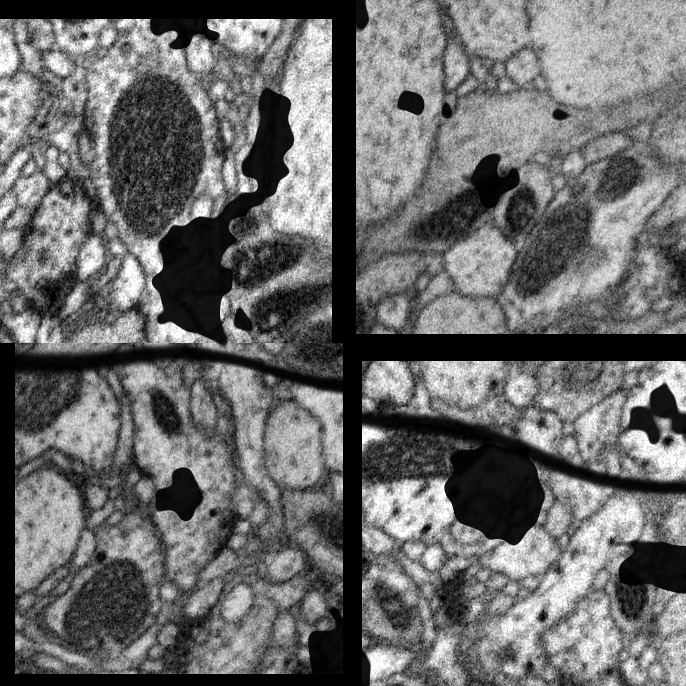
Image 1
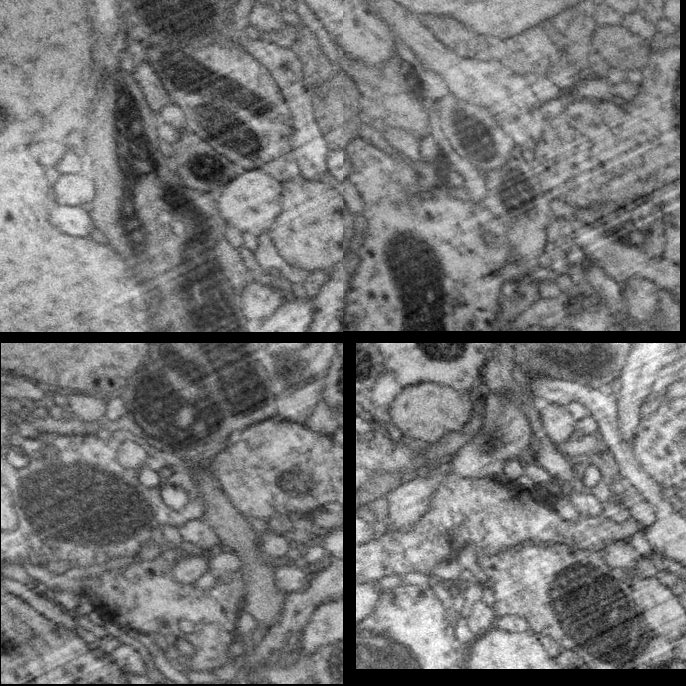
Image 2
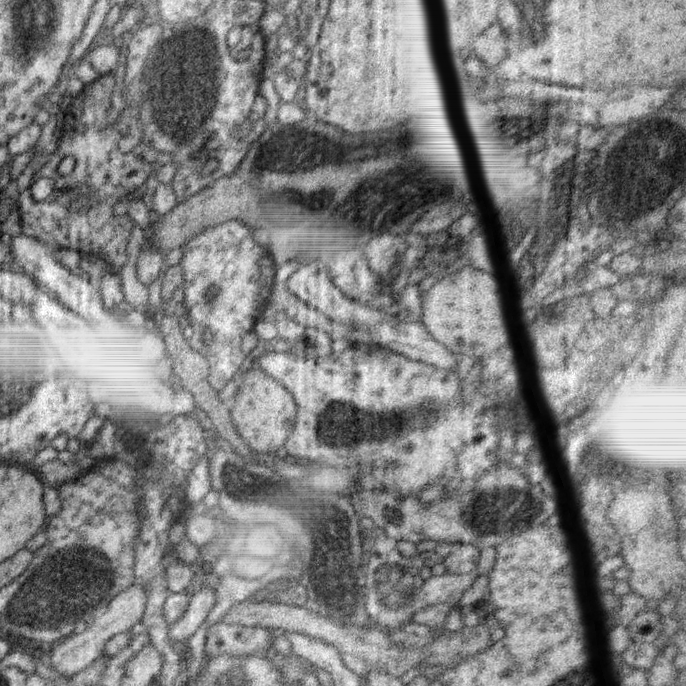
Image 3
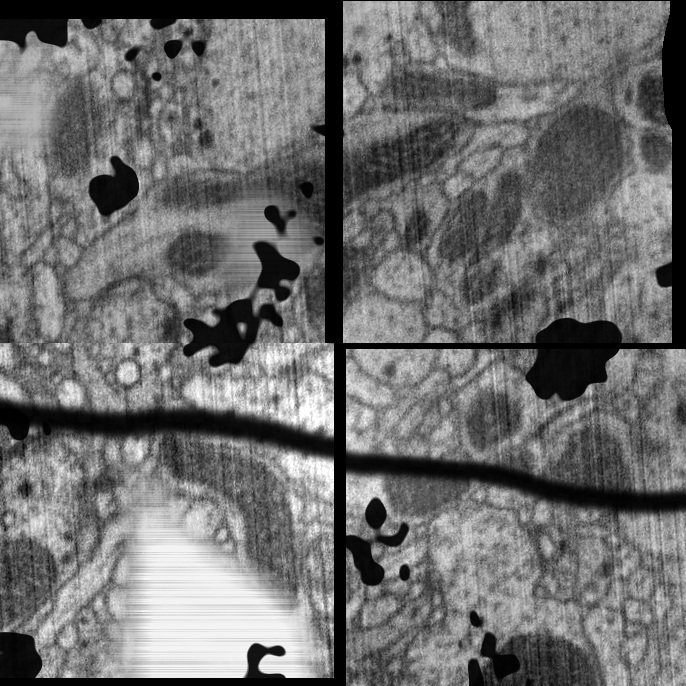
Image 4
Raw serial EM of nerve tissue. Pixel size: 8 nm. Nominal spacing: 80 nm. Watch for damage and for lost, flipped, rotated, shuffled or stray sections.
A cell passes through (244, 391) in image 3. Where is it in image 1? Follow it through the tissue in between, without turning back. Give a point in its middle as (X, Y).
(292, 439)

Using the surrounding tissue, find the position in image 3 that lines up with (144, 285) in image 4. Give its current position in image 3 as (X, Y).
(241, 236)

